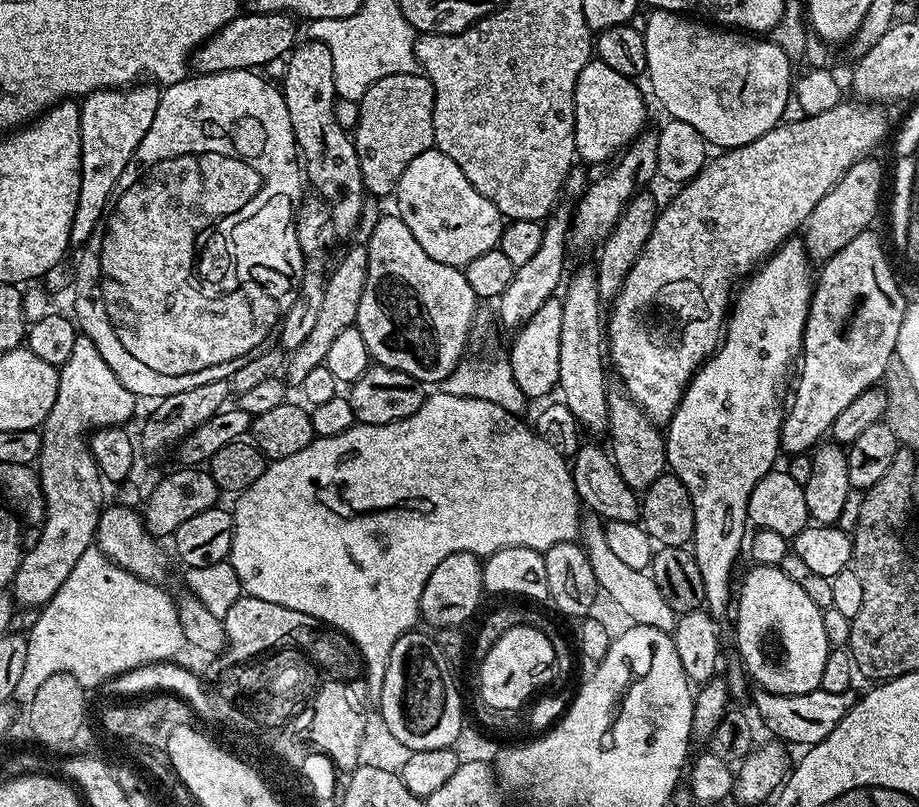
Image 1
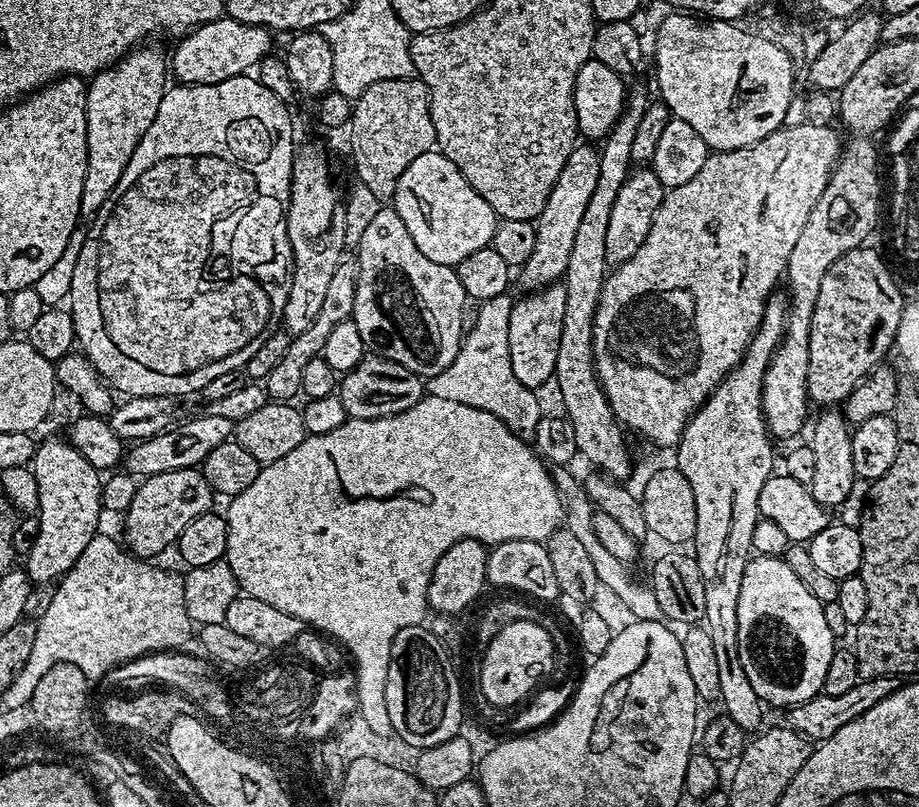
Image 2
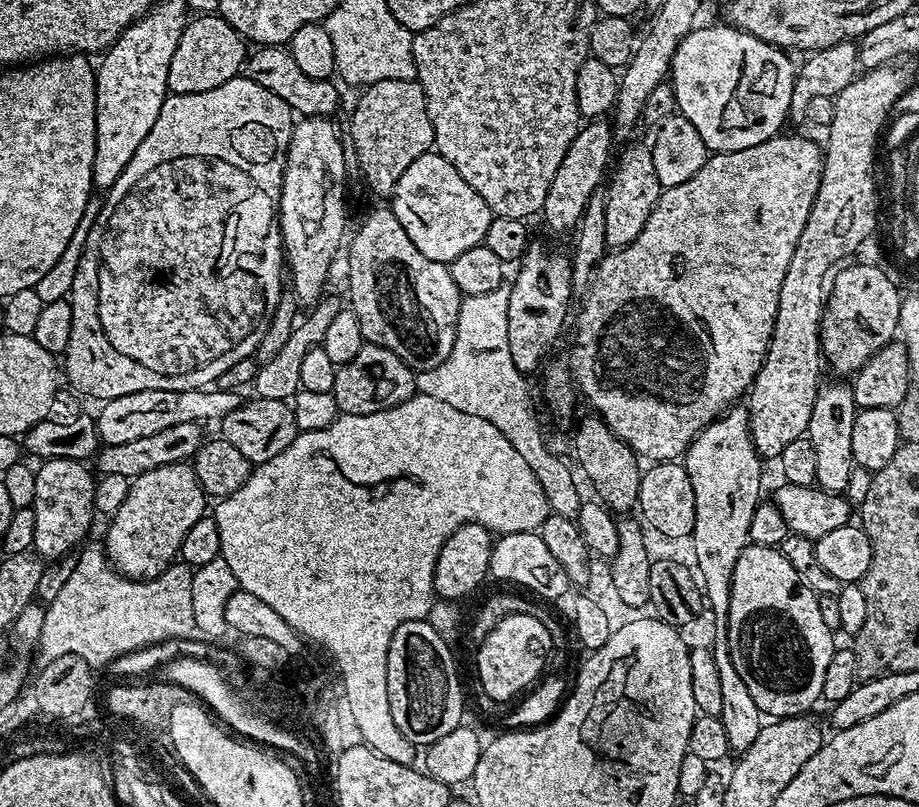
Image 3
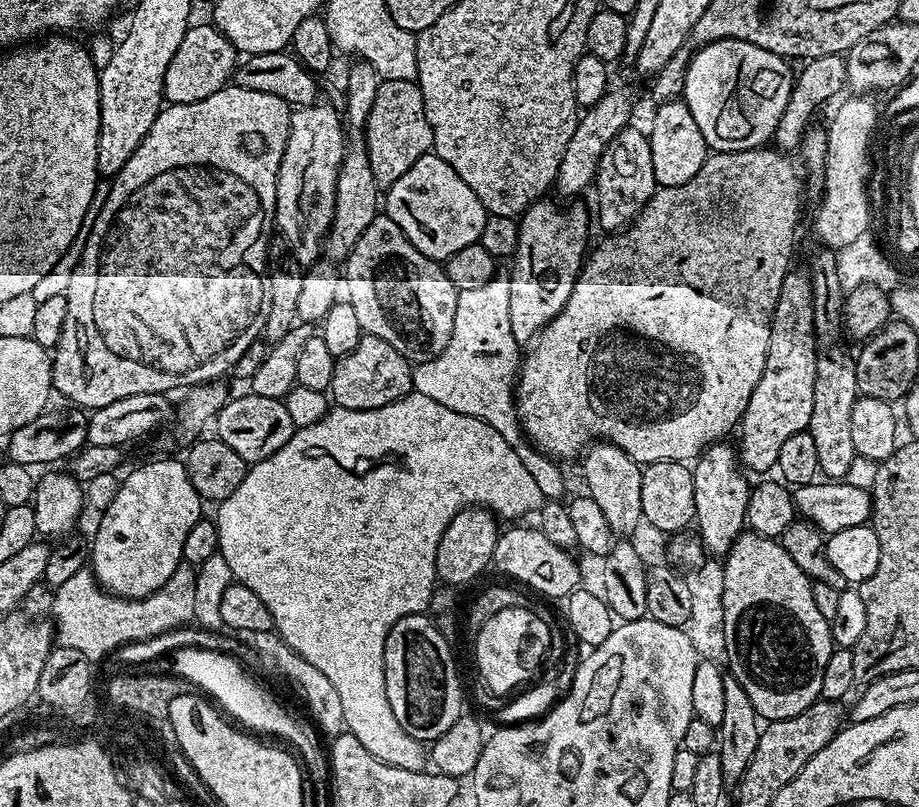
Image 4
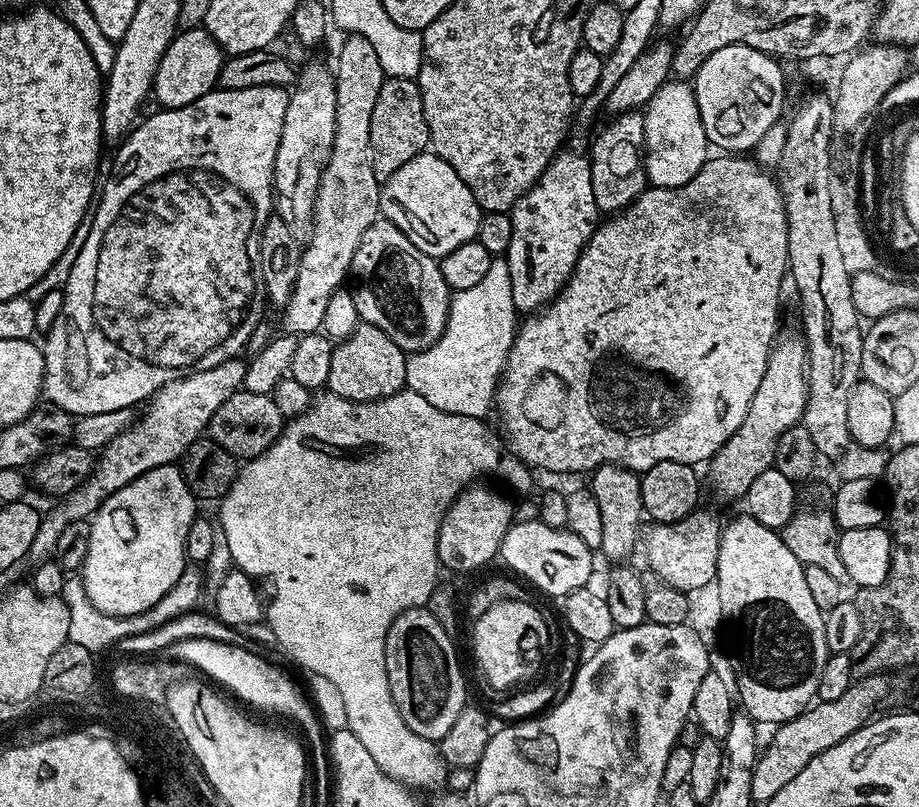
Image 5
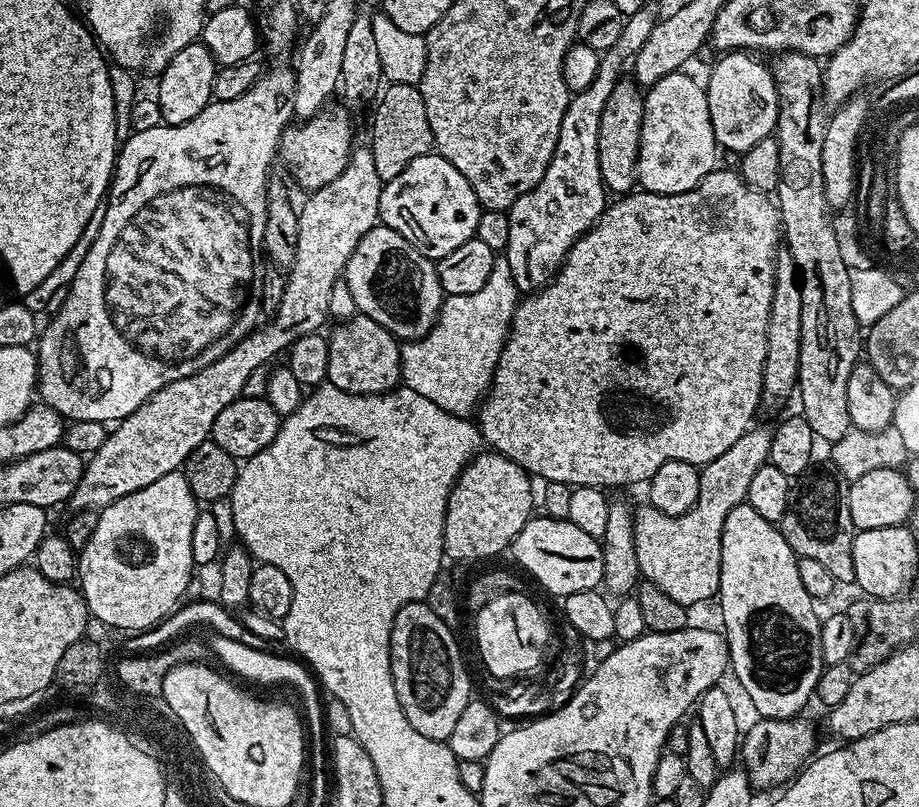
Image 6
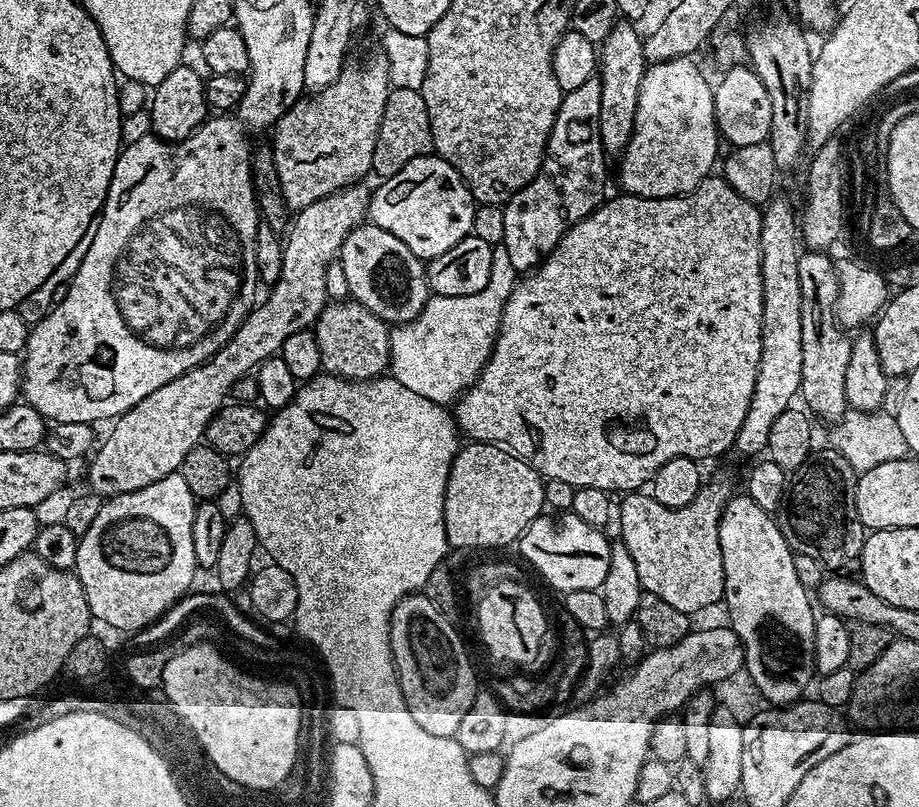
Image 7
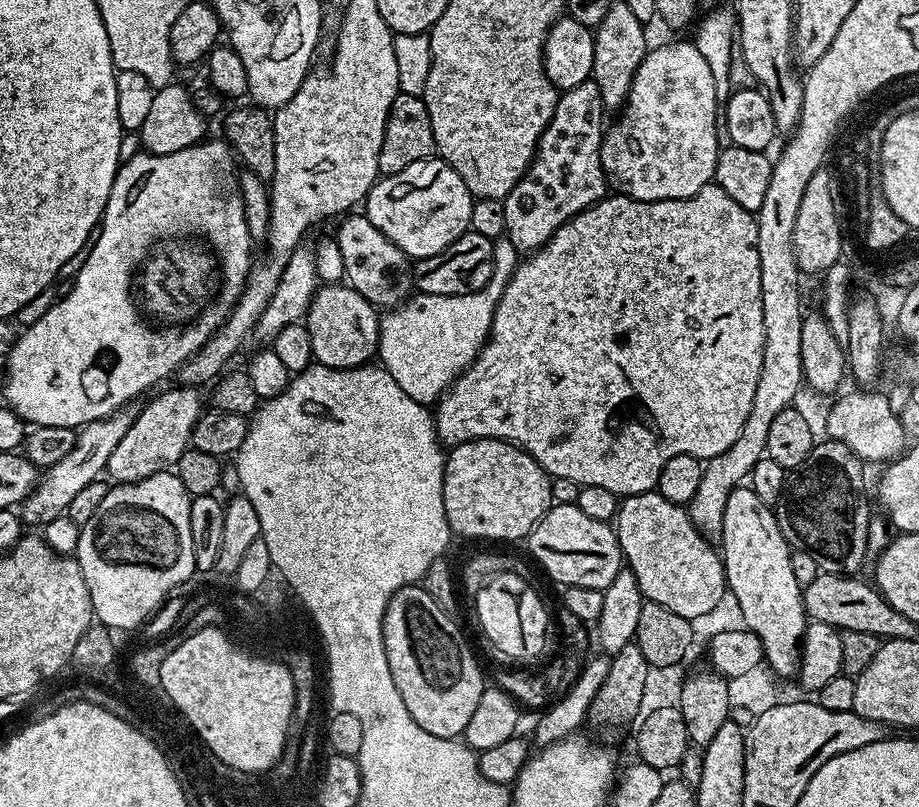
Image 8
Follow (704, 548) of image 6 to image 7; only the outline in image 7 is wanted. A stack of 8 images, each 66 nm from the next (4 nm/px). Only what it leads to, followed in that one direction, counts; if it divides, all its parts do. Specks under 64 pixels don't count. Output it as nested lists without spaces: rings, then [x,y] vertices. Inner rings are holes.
[[[716,476],[713,480],[705,479],[696,501],[681,508],[662,506],[662,502],[644,490],[629,492],[621,504],[619,501],[618,540],[630,550],[634,566],[638,566],[643,591],[658,594],[669,606],[689,614],[697,614],[723,601],[724,567],[718,530],[720,516],[733,495],[731,478]]]

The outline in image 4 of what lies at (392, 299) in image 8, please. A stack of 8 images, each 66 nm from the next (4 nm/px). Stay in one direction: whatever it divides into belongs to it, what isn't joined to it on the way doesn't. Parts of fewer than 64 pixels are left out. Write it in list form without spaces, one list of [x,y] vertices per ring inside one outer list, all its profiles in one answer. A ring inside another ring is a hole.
[[[378,214],[374,222],[362,230],[362,238],[356,240],[342,268],[346,298],[358,313],[361,333],[382,338],[382,342],[390,342],[390,346],[394,346],[394,350],[398,350],[398,354],[405,356],[413,365],[433,360],[442,354],[442,350],[446,350],[446,342],[450,342],[450,334],[454,330],[457,289],[437,261],[419,252],[408,241],[398,222],[391,220],[387,214]]]

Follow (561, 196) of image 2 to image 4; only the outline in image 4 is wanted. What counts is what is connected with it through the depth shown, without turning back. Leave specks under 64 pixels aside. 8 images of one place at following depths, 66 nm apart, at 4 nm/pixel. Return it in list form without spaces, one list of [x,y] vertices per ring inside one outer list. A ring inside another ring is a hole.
[[[624,84],[621,88],[616,86],[609,87],[602,98],[598,98],[598,102],[594,102],[594,106],[583,109],[579,113],[576,125],[574,126],[574,134],[570,134],[570,142],[566,146],[566,154],[562,154],[562,162],[558,166],[558,174],[554,185],[554,192],[557,197],[572,196],[568,198],[576,198],[579,192],[584,192],[593,187],[596,179],[596,171],[598,170],[598,162],[602,158],[602,150],[606,150],[606,146],[610,146],[610,138],[614,138],[614,134],[618,134],[618,130],[629,127],[632,111],[636,108],[636,92],[630,85]]]

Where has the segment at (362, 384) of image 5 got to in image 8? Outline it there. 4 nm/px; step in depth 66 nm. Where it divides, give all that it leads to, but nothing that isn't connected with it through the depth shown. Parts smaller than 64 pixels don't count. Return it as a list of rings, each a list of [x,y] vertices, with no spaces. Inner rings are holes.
[[[347,283],[320,284],[303,319],[310,334],[312,359],[331,368],[363,368],[380,347],[380,316],[375,304]]]

